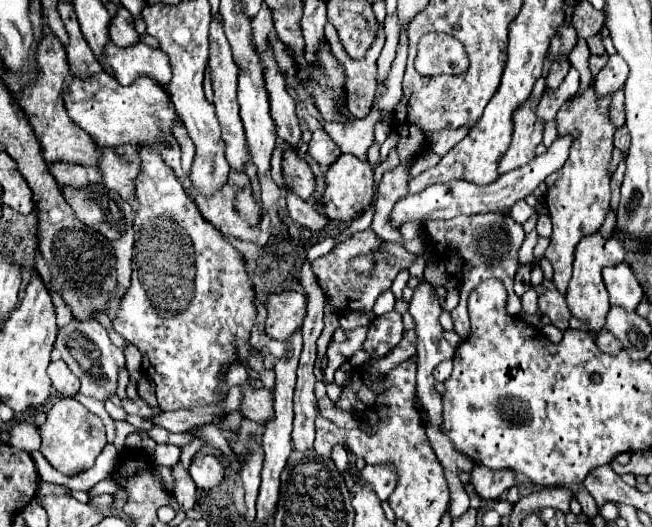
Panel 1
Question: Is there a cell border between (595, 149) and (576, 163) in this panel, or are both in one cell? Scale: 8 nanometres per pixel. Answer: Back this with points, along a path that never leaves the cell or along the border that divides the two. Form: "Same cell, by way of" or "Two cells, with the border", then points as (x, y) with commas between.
Same cell, by way of (580, 169)

